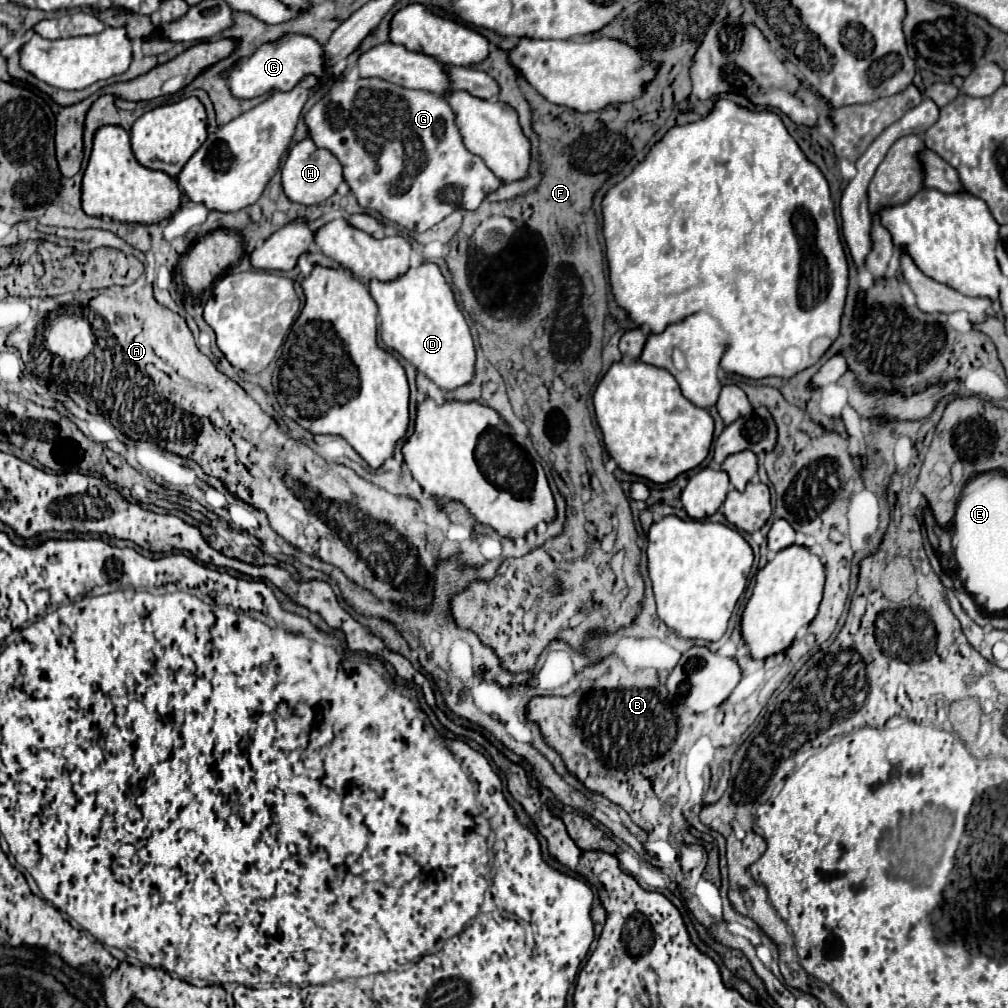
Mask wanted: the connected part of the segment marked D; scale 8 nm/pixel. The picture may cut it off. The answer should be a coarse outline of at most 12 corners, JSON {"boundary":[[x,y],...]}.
{"boundary":[[435,264],[371,280],[379,332],[445,392],[473,338]]}

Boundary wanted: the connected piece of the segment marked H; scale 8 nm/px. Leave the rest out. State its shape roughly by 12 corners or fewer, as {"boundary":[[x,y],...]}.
{"boundary":[[309,136],[289,148],[281,186],[319,204],[343,182],[341,164]]}

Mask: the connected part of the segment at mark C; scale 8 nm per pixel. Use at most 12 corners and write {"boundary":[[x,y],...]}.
{"boundary":[[289,34],[263,44],[227,72],[233,96],[293,88],[315,72],[323,48]]}

